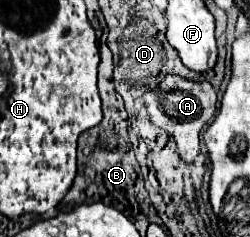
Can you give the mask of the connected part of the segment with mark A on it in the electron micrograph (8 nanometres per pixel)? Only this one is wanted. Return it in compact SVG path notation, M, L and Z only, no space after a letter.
M165 76L157 90L149 90L143 98L153 124L167 130L175 138L177 150L185 162L193 162L199 154L199 132L205 124L213 120L217 110L217 94L213 86L209 82L195 84L181 76Z

